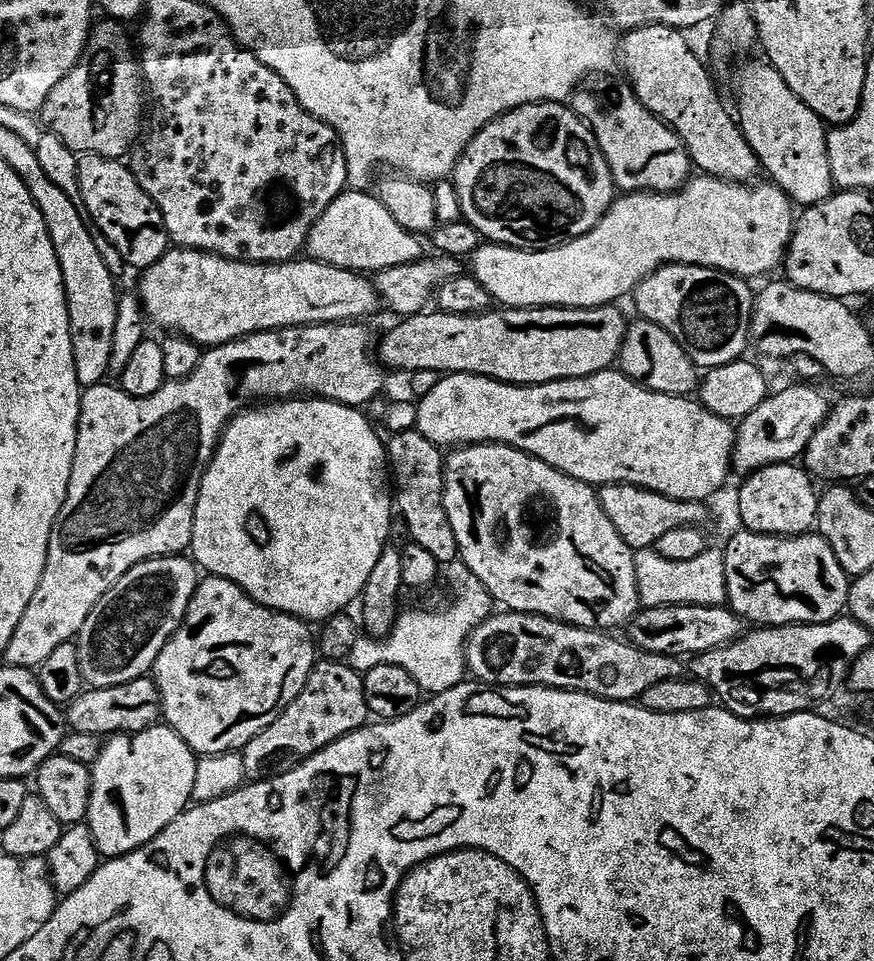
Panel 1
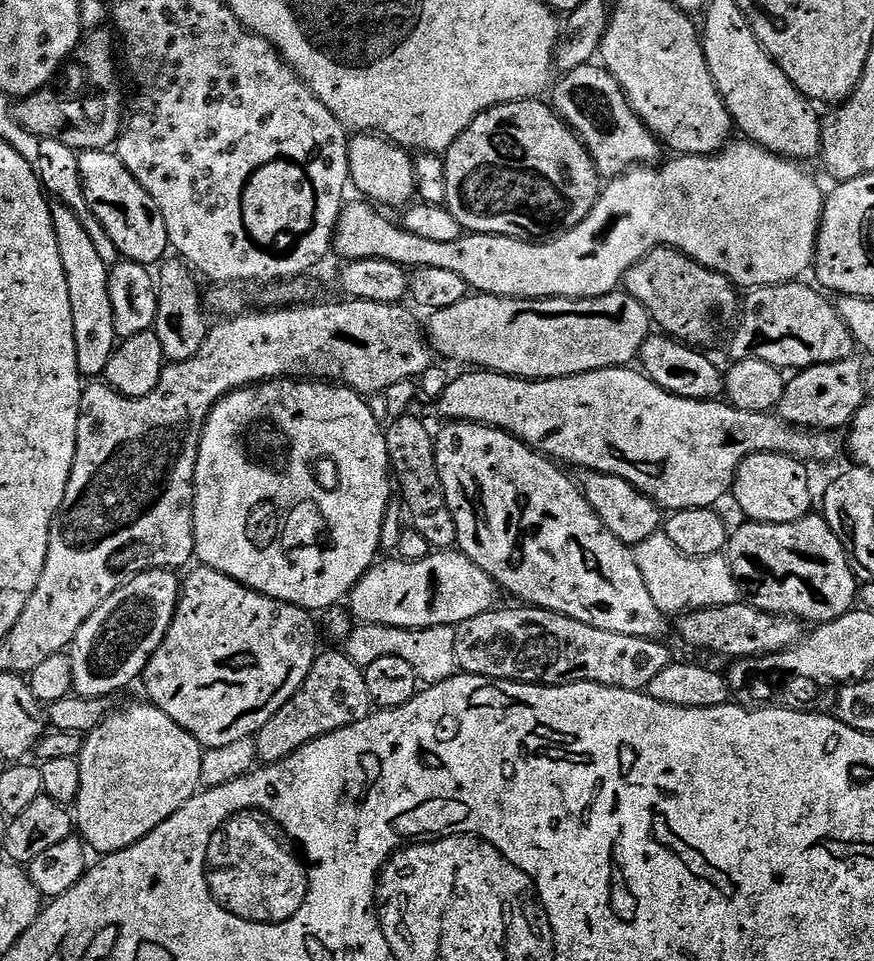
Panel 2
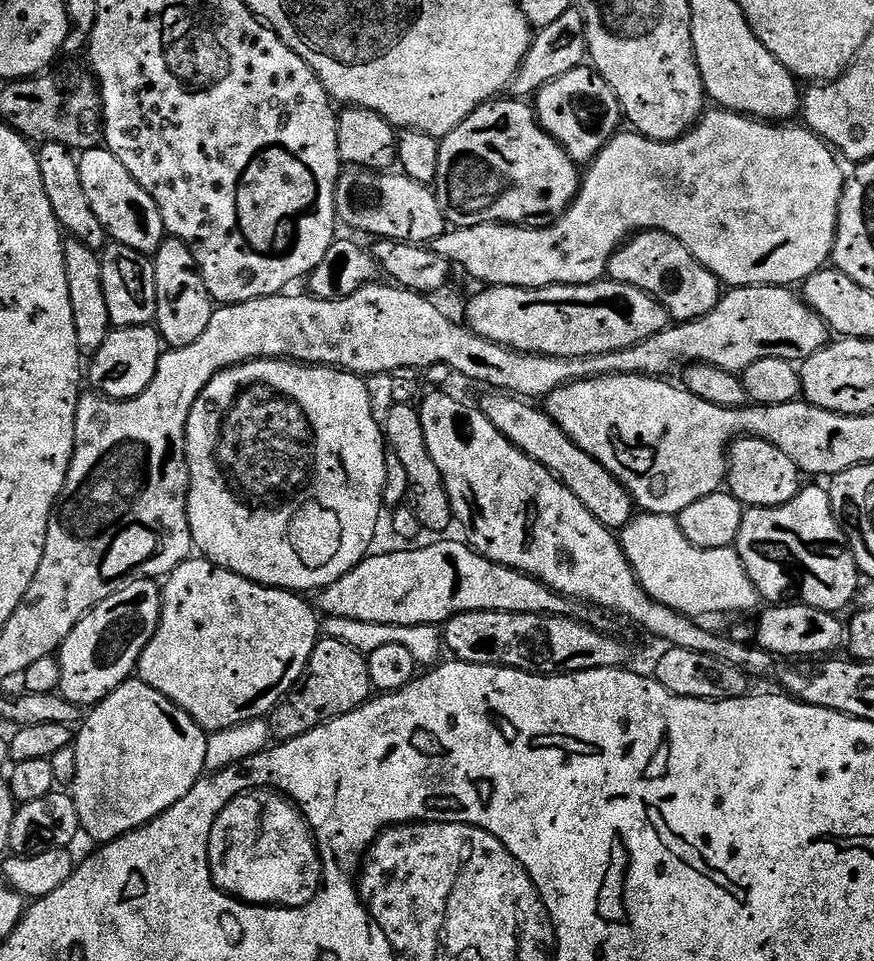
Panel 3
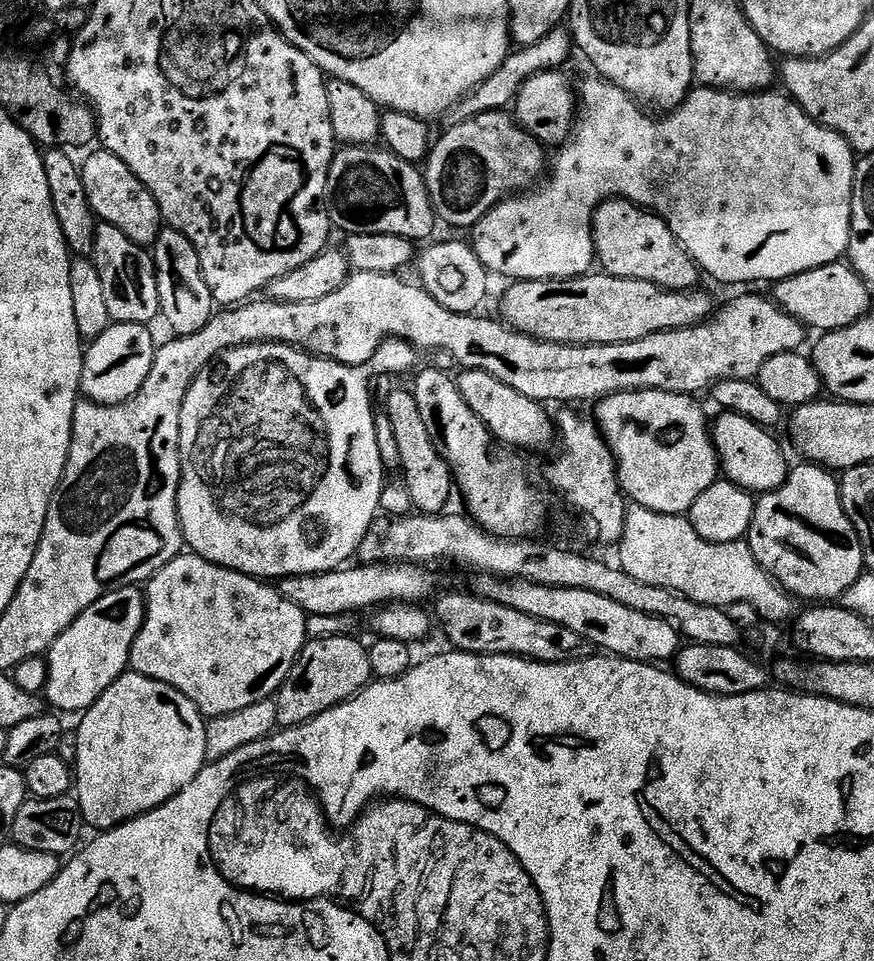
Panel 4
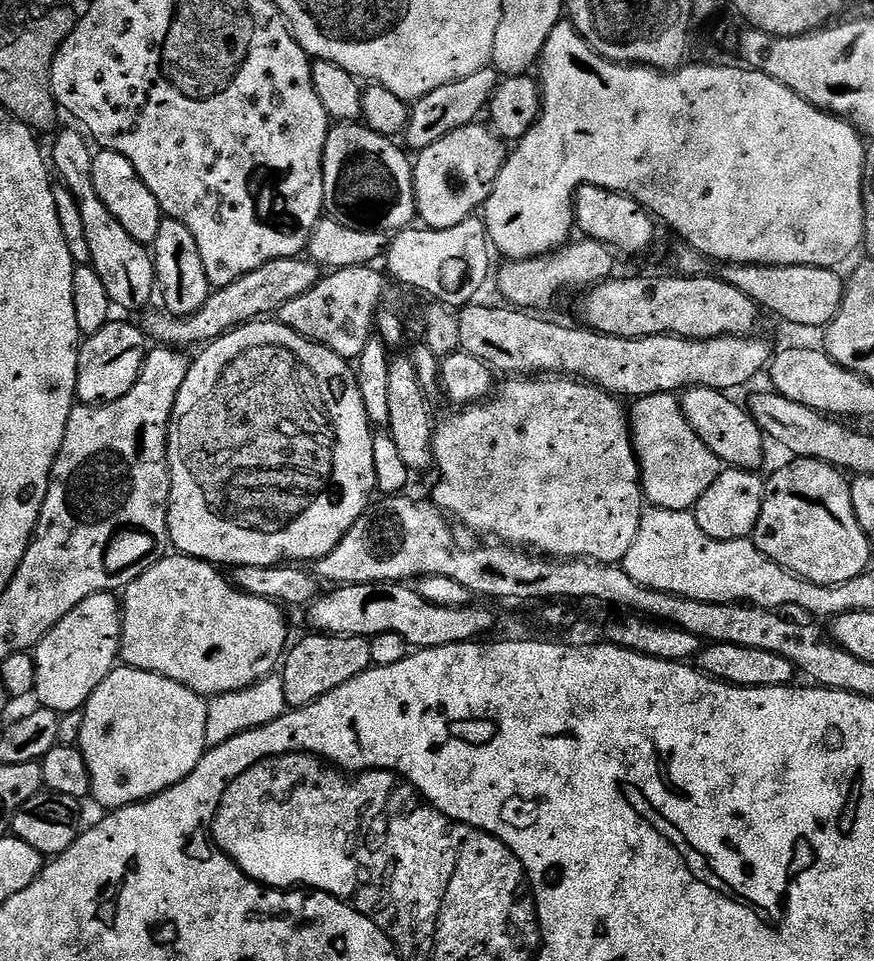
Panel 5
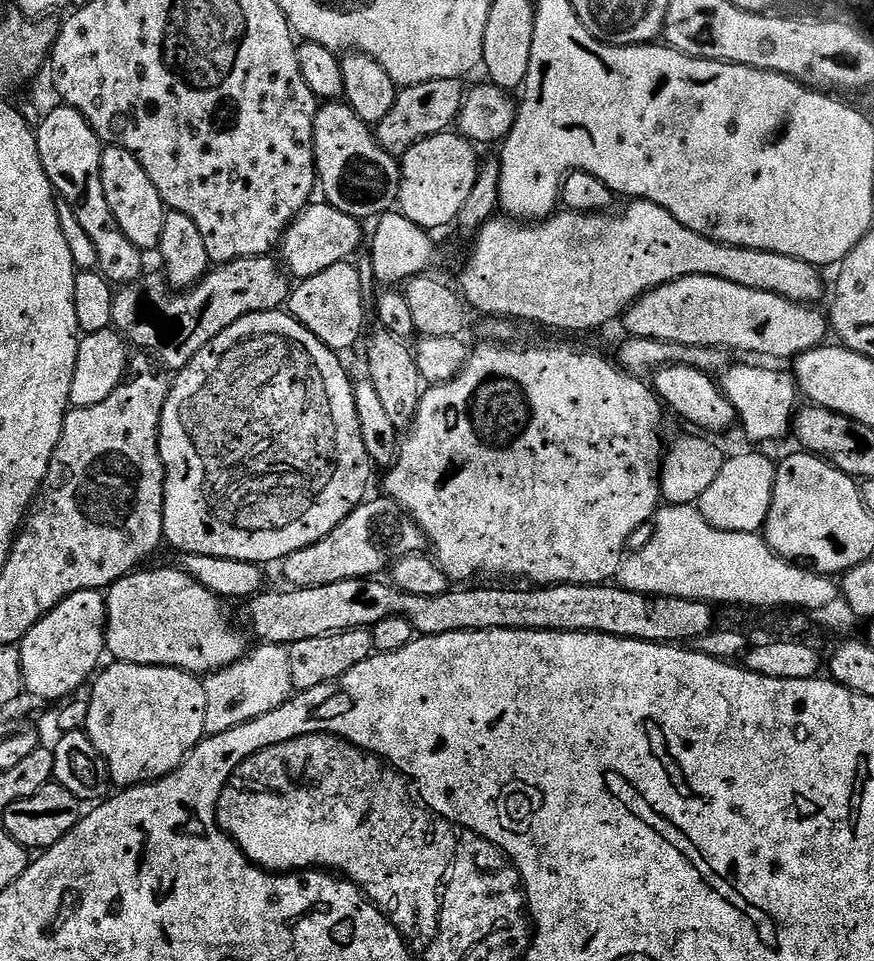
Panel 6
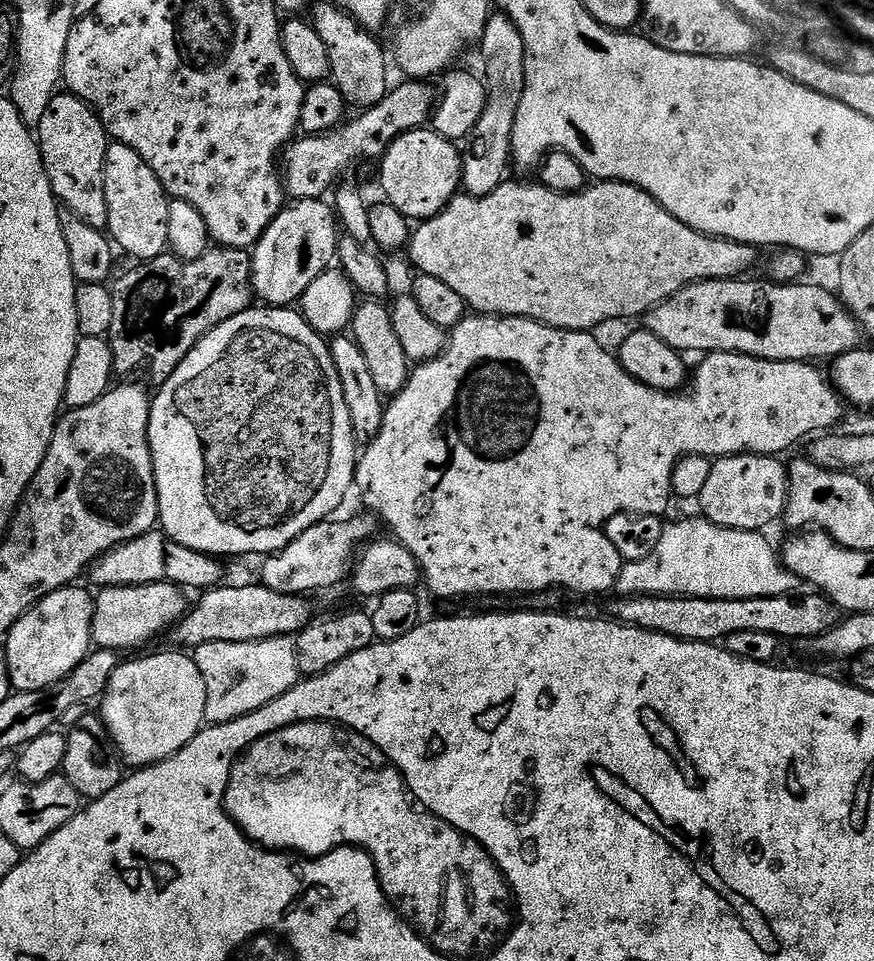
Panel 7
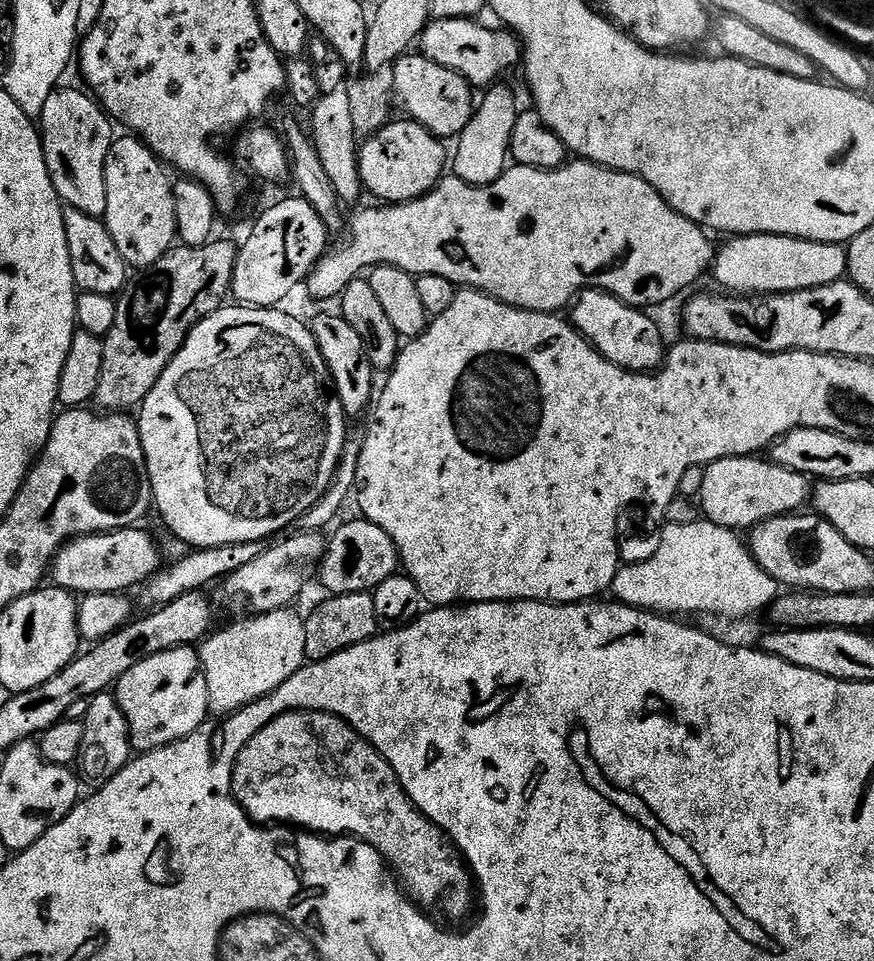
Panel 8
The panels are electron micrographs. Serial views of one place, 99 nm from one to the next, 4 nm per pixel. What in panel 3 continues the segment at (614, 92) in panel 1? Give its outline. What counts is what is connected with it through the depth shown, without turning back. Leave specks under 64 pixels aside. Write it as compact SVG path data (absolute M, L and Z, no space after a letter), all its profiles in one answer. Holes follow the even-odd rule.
M588 66L570 70L570 74L562 74L562 78L554 78L554 82L542 86L534 97L534 107L542 130L546 130L578 166L591 164L622 128L620 103L614 90L610 90L599 72Z

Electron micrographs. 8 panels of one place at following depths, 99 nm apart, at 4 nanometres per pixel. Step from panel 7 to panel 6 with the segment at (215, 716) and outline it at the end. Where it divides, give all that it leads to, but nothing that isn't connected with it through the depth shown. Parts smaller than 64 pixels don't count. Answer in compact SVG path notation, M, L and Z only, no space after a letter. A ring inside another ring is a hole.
M266 643L256 647L260 648L253 652L251 649L238 662L203 677L206 690L205 736L226 734L226 730L254 722L254 718L262 718L262 714L270 714L270 710L278 710L292 699L294 689L290 678L288 648L283 644Z

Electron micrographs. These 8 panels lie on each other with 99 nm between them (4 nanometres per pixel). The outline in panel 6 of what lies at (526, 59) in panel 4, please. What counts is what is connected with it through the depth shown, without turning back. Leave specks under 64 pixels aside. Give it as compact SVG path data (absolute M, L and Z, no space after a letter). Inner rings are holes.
M442 78L434 82L401 87L396 93L396 101L390 109L390 114L386 114L386 118L382 118L382 122L374 128L376 141L382 146L382 150L400 158L407 148L414 146L418 141L449 131L460 118L466 91L464 83L463 79Z

